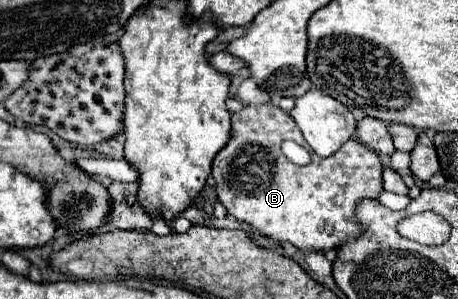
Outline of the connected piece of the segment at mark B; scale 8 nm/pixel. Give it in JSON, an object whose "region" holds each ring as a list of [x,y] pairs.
{"region":[[[274,103],[266,105],[250,105],[232,115],[232,135],[226,147],[214,157],[212,177],[216,181],[218,201],[228,209],[232,217],[242,223],[248,223],[260,235],[274,239],[276,243],[292,243],[296,249],[304,251],[332,251],[362,235],[362,225],[356,223],[356,205],[362,199],[378,199],[382,193],[382,163],[374,151],[370,151],[360,141],[346,141],[342,149],[334,155],[322,159],[318,155],[310,155],[308,165],[294,165],[282,151],[282,141],[292,139],[306,145],[298,125],[292,121],[288,113],[284,113]]]}

